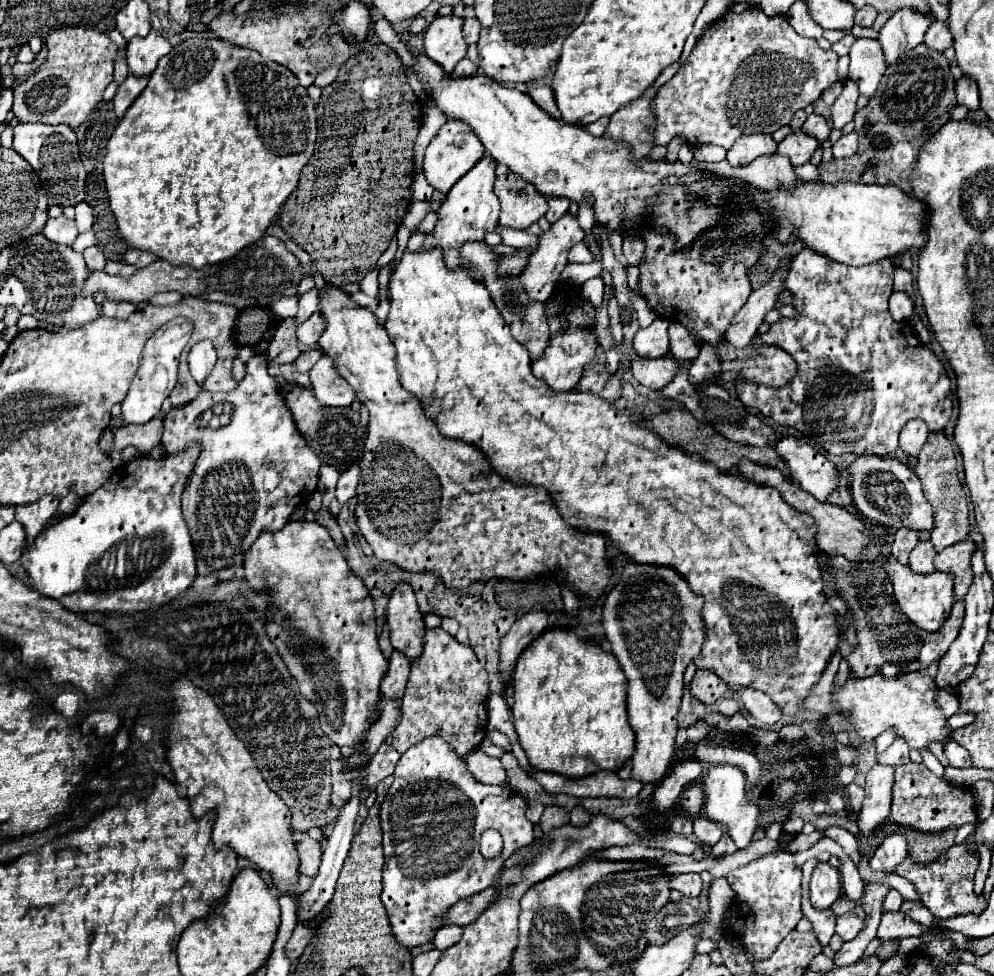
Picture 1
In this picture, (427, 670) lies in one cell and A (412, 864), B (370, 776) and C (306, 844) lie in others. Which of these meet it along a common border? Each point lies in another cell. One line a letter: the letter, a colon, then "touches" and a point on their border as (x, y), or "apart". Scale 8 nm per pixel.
A: touches (439, 736)
B: touches (394, 748)
C: apart

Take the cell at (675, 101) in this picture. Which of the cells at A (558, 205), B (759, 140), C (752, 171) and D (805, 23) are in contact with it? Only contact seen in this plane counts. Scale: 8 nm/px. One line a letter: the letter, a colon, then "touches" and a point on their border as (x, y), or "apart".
A: apart
B: touches (748, 133)
C: apart
D: touches (796, 31)

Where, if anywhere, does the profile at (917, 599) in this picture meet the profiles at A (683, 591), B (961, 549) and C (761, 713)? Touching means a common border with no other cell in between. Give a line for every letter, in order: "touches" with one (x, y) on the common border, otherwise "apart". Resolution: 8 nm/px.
A: apart
B: touches (953, 581)
C: apart

